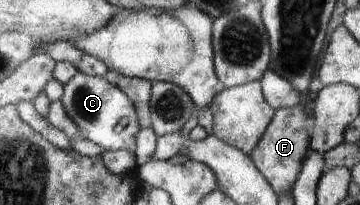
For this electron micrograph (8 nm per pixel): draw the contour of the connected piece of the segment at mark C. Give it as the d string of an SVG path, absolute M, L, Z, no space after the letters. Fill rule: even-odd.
M80 70L64 87L61 101L67 115L77 123L79 129L87 140L106 150L128 150L136 154L137 137L142 131L142 126L134 102L117 86L102 76L91 76Z

